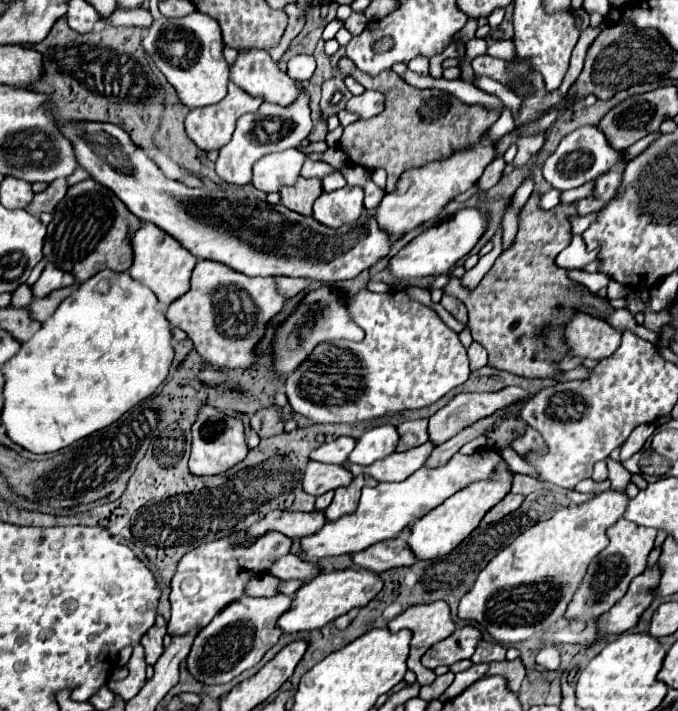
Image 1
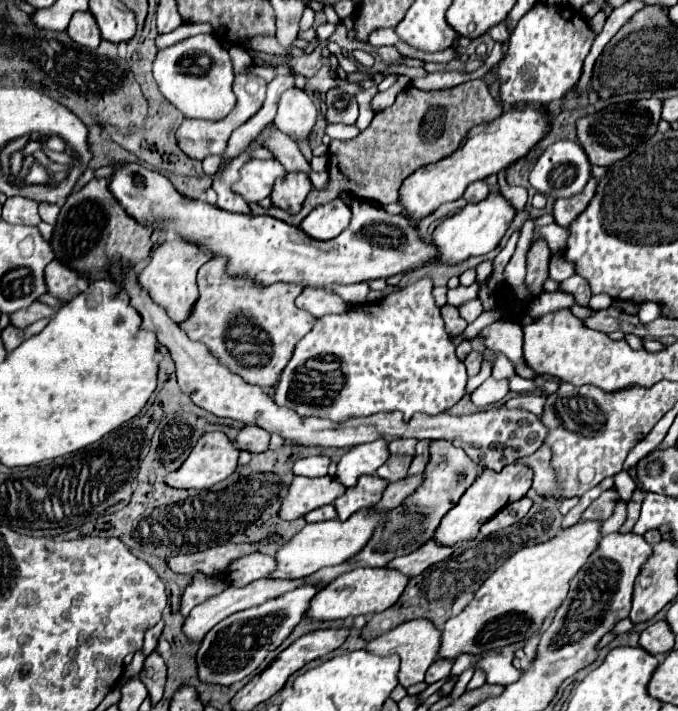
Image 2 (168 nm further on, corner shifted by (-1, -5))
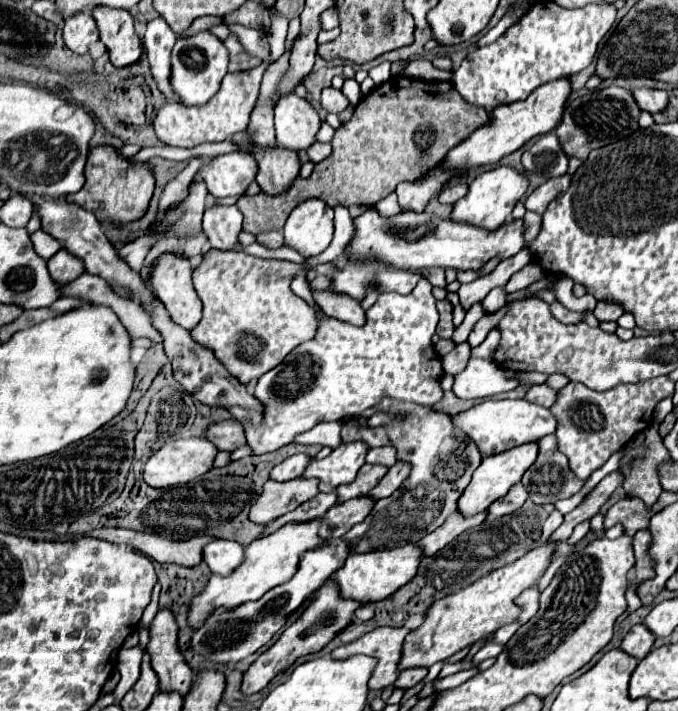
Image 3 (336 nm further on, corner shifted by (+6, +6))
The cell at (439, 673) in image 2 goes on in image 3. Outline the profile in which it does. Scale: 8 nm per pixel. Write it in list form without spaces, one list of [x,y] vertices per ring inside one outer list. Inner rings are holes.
[[[405,669],[403,673],[399,673],[399,677],[397,677],[397,681],[395,681],[393,687],[397,687],[397,689],[411,689],[411,687],[415,687],[425,675],[427,675],[427,669]]]

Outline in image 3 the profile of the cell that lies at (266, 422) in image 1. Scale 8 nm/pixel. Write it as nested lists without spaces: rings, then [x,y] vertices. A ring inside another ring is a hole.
[[[221,421],[221,423],[211,423],[205,431],[205,439],[209,439],[219,451],[235,451],[245,445],[245,433],[239,421]]]

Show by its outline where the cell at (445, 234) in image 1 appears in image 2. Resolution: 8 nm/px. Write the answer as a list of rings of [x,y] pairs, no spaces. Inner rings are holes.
[[[490,194],[486,200],[478,204],[466,204],[458,214],[446,218],[440,222],[432,234],[432,244],[436,244],[436,250],[440,256],[436,256],[436,264],[460,264],[468,260],[470,256],[482,256],[488,254],[498,246],[504,232],[508,230],[510,222],[514,218],[512,204],[502,194]]]

